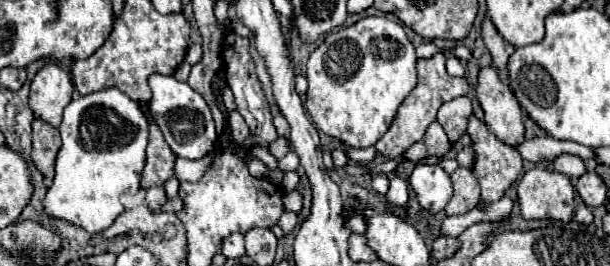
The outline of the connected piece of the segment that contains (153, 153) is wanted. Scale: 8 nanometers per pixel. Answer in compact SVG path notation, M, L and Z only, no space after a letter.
M149 121L149 145L147 145L147 161L143 167L141 189L149 189L153 185L165 185L167 179L173 179L177 155L165 143L155 121Z

